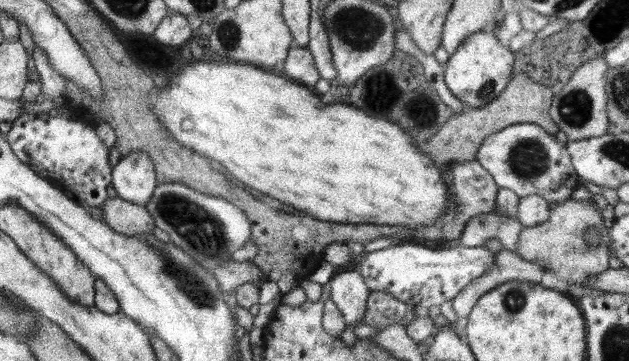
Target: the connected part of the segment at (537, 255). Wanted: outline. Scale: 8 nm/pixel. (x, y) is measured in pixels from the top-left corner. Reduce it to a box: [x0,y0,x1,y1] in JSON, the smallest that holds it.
[518,199,610,286]

